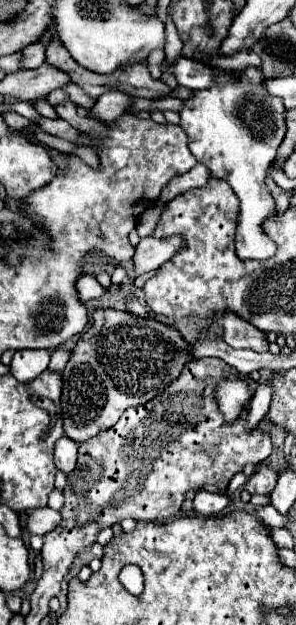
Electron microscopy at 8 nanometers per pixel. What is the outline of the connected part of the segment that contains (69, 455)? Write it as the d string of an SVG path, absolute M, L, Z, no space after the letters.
M61 437L55 445L55 467L65 475L69 475L75 469L77 449L79 449L79 443L73 443L73 439L69 437Z

